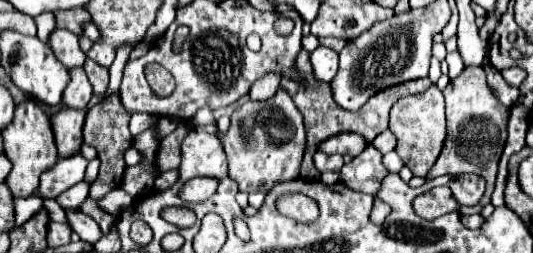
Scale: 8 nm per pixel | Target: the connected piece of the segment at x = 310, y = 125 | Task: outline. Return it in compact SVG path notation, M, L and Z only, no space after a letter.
M301 50L299 56L295 58L295 68L299 70L303 82L295 82L289 78L281 80L281 86L289 92L289 96L293 98L293 102L297 104L299 112L303 114L305 120L305 132L307 132L307 146L305 146L305 154L303 154L303 164L301 164L301 178L303 180L317 180L320 178L320 173L313 166L313 154L317 150L317 144L321 144L325 138L335 136L339 132L357 132L359 136L363 136L367 140L367 144L373 142L373 138L377 134L381 134L383 130L387 130L387 118L389 118L389 110L393 106L393 102L397 102L401 96L409 96L409 94L421 94L431 86L429 78L423 80L413 80L407 84L397 84L395 88L387 88L387 92L379 92L379 96L373 96L363 110L359 112L347 112L343 108L339 108L335 104L335 100L331 100L331 86L329 84L319 84L319 80L315 80L313 70L311 70L311 62L309 62L309 52Z

